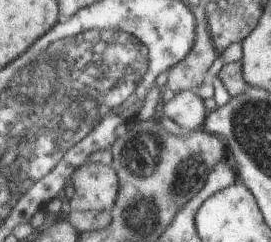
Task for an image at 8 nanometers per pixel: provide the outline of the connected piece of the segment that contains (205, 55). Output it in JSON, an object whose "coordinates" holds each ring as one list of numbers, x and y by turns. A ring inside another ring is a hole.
{"coordinates":[[206,17,201,19,201,26,197,28,196,43,191,53,175,68,170,69,166,87,175,94,198,89,205,81,207,71,211,69,218,55,219,49,210,33]]}

